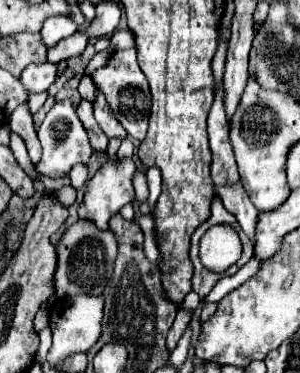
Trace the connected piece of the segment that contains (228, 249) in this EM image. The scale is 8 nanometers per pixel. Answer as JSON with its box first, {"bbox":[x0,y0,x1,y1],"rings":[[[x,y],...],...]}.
{"bbox":[199,225,241,273],"rings":[[[215,225],[201,237],[199,259],[213,273],[225,273],[241,257],[241,241],[233,227]]]}

